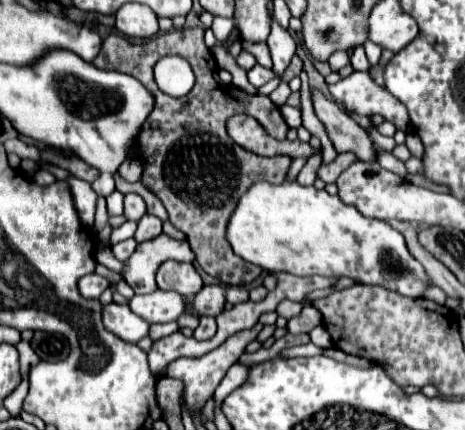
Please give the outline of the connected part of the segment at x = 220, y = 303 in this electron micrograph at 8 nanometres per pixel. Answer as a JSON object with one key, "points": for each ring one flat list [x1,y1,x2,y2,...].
{"points":[[204,286,196,296,194,296,194,308,198,310,200,316,218,316,224,310,226,296,224,286]]}

